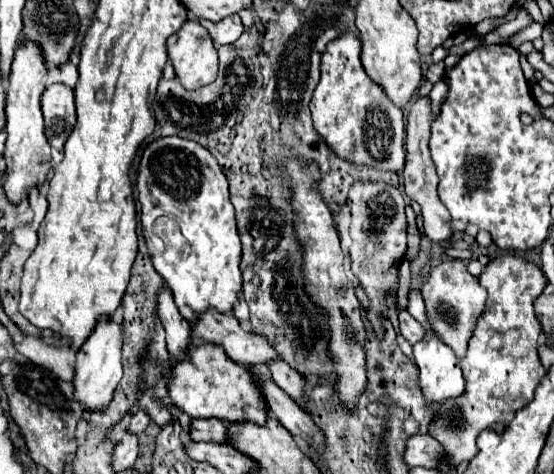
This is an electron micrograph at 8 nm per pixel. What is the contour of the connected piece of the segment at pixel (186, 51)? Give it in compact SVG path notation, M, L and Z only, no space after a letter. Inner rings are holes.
M187 21L167 39L167 55L185 89L205 87L217 77L217 49L197 21Z

